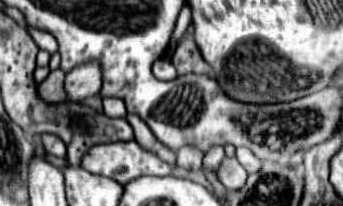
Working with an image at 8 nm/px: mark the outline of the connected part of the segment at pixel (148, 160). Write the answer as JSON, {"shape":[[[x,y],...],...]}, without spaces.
{"shape":[[[136,141],[100,143],[98,147],[90,147],[90,151],[82,155],[80,165],[90,173],[118,181],[120,185],[142,175],[170,175],[174,169],[158,155],[144,151]]]}

